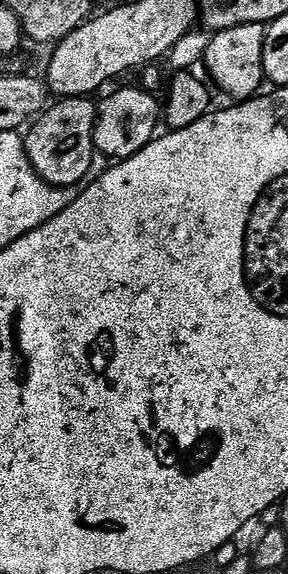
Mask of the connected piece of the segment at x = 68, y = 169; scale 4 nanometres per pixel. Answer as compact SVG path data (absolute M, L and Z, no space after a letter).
M66 97L49 104L31 122L24 137L24 150L36 174L48 185L76 187L92 173L97 108L97 102L88 97Z

